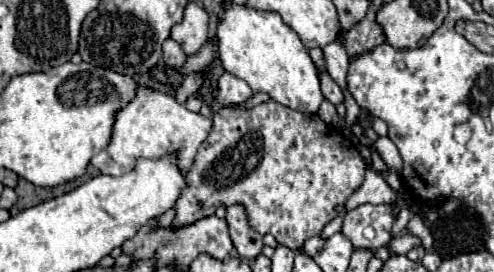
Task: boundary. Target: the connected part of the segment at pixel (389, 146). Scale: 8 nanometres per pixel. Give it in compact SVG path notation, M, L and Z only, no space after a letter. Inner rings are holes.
M380 137L376 141L376 149L378 149L380 157L384 159L384 163L390 171L400 171L402 169L402 157L400 157L396 145L388 137Z

